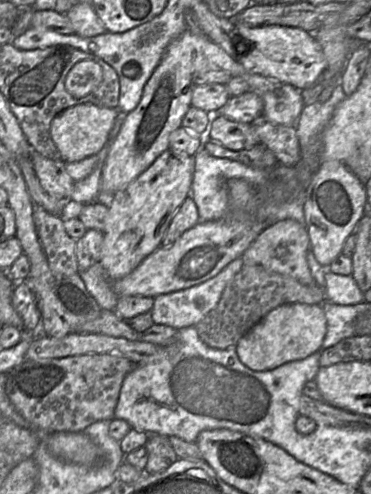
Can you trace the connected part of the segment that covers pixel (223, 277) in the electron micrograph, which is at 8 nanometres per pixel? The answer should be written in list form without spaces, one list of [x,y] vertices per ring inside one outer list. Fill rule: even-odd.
[[[241,257],[234,259],[214,277],[189,288],[160,294],[154,298],[151,315],[155,324],[163,324],[175,329],[195,326],[211,311],[219,302],[223,290],[233,277],[244,266]]]

